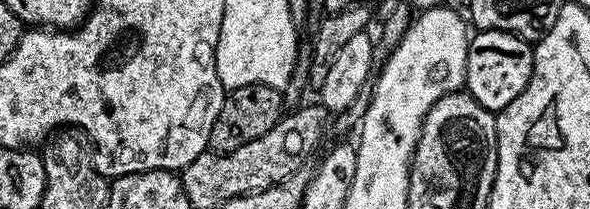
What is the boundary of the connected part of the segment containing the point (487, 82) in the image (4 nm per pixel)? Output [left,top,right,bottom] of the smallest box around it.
[464,29,534,111]

